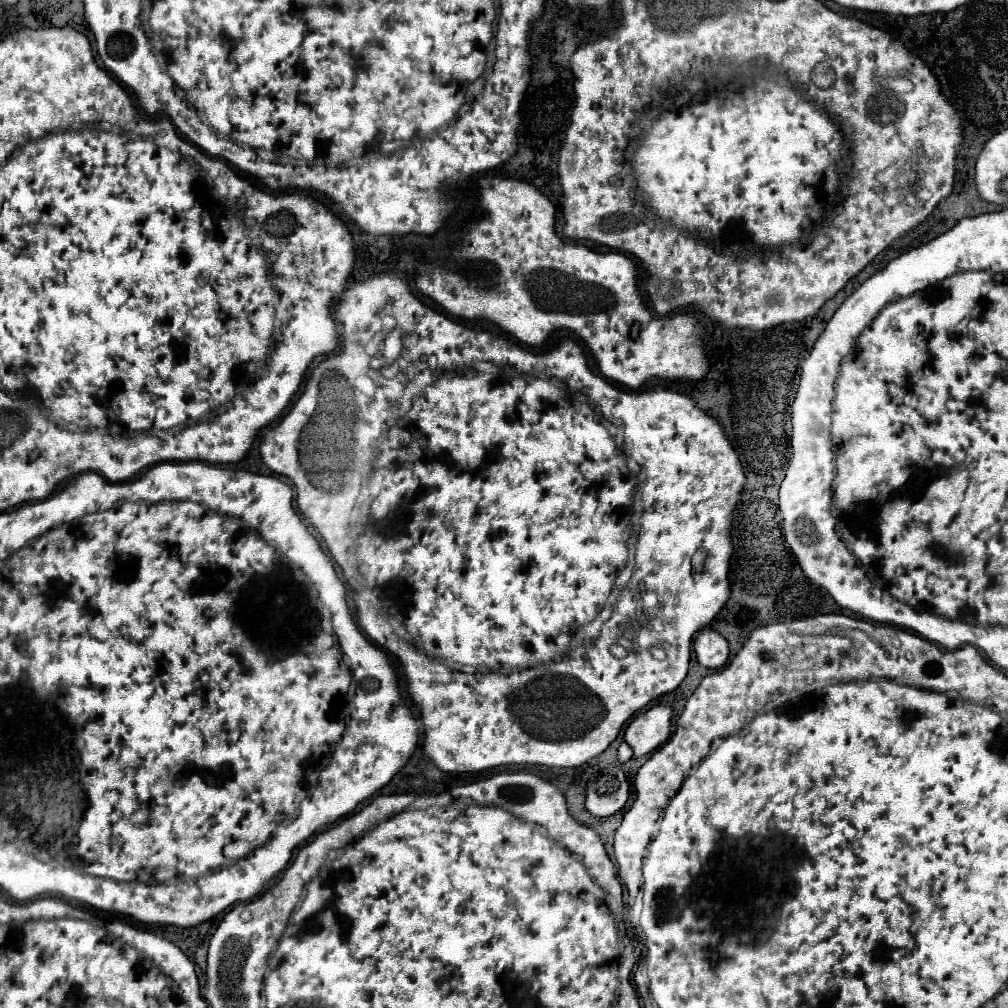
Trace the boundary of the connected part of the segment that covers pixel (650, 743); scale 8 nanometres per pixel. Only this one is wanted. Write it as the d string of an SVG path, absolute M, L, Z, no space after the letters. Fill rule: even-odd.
M656 704L648 712L636 716L626 732L624 740L632 746L634 756L644 756L654 750L654 744L664 744L672 734L672 708L668 704Z

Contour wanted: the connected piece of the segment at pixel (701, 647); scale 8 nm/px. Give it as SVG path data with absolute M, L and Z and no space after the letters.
M702 630L696 640L694 640L694 650L696 650L696 658L704 668L722 668L728 660L728 642L726 638L716 632L716 630Z

